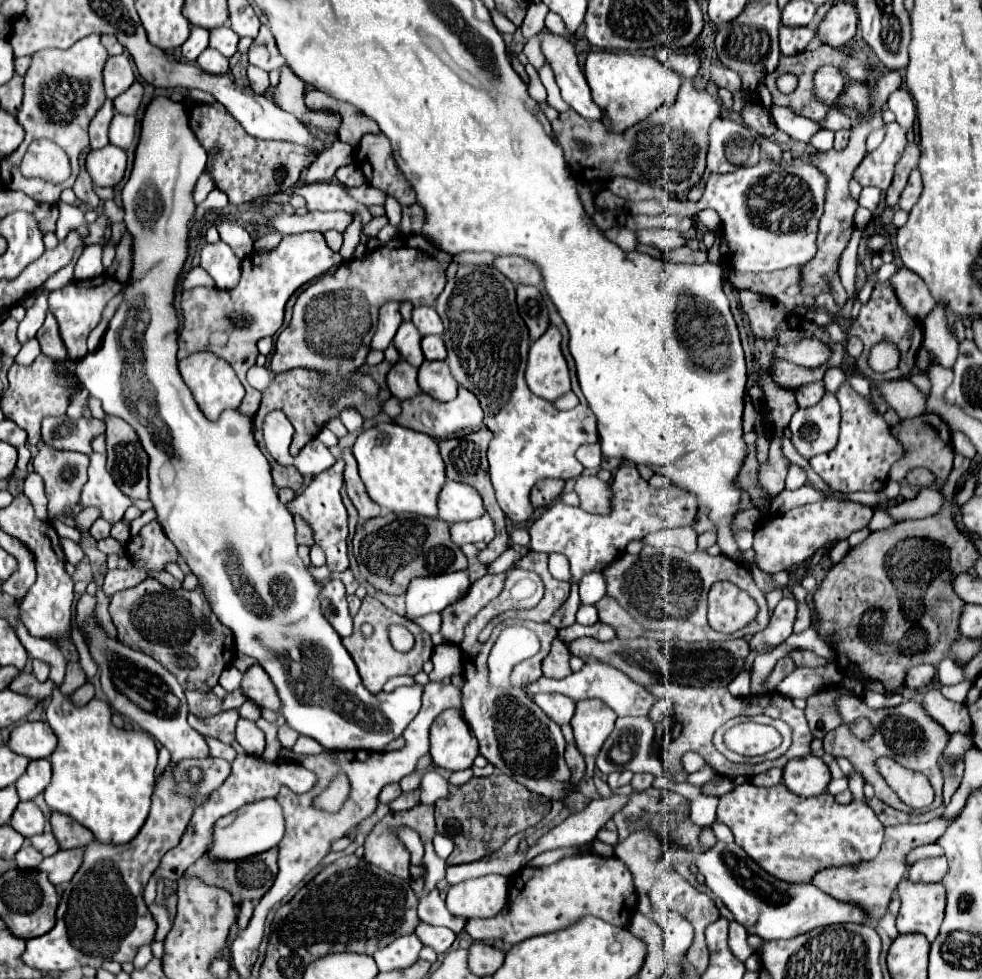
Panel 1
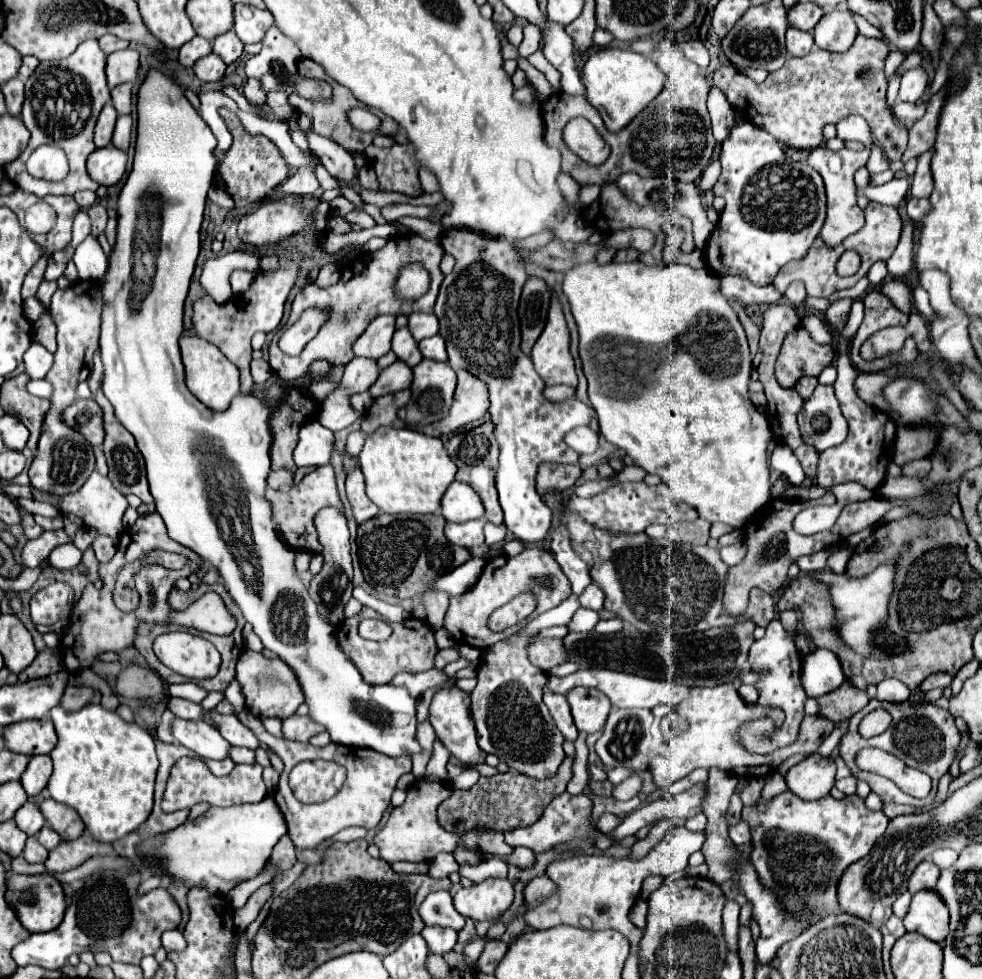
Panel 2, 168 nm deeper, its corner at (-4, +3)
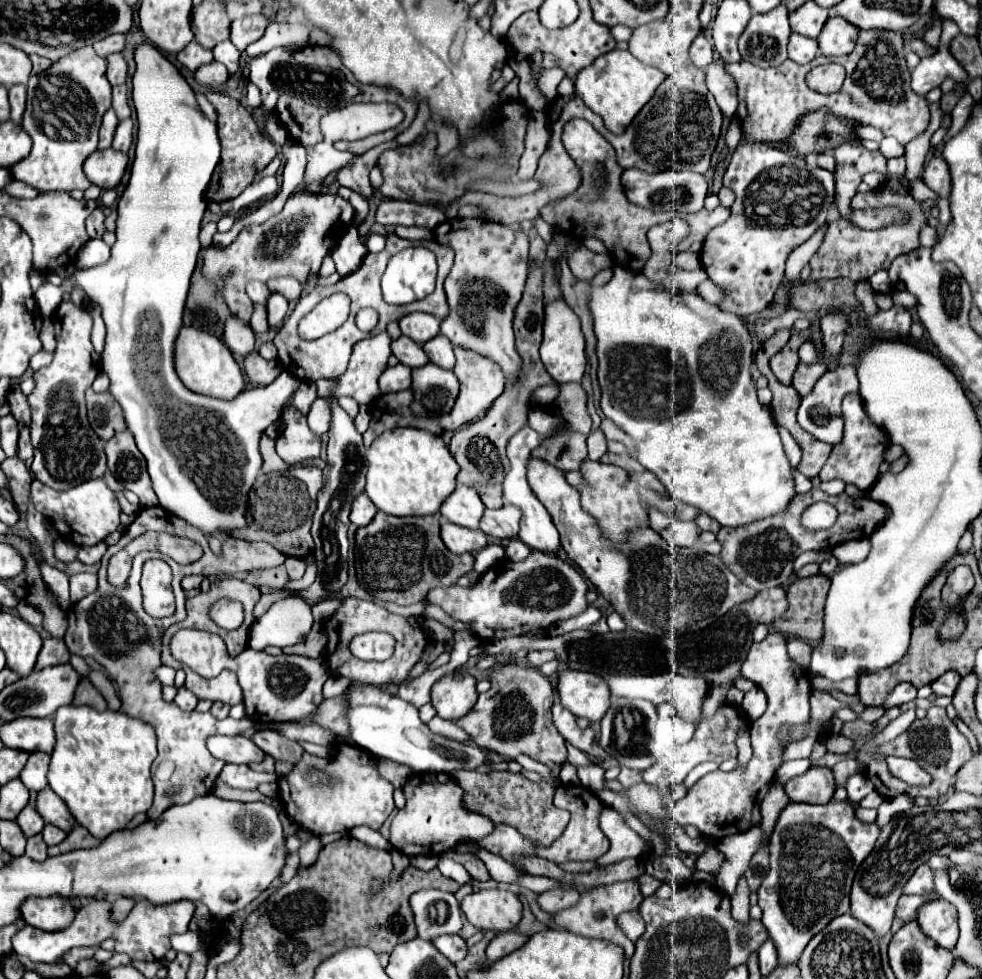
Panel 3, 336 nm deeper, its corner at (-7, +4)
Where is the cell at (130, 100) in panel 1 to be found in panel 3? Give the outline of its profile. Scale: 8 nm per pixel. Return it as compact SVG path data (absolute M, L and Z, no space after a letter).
M127 85L113 87L113 109L119 119L127 119L131 115L131 107L127 103Z

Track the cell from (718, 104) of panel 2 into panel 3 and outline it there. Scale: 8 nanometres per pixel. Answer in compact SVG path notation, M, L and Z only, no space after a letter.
M711 63L707 67L707 89L713 93L723 117L731 121L735 117L735 109L737 109L739 101L737 101L737 93L735 93L735 81L731 75L725 73L723 65Z

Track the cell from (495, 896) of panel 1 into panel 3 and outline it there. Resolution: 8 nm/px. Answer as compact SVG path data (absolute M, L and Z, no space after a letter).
M485 889L465 895L461 911L481 931L511 931L521 919L521 901L507 889Z

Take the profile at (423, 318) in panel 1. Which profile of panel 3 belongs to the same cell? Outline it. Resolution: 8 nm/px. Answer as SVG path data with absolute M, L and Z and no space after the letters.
M411 313L399 321L403 335L411 337L415 343L423 345L425 341L433 339L439 333L439 319L429 313Z

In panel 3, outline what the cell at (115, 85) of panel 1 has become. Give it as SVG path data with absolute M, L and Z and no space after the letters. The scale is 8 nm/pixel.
M111 53L107 57L107 79L111 85L123 85L127 81L127 71L129 71L129 65L123 57L123 53Z

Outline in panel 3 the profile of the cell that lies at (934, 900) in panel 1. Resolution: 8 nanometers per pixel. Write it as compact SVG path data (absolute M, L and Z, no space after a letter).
M943 899L927 901L927 905L919 907L917 923L923 929L923 933L927 933L927 937L937 941L937 945L945 949L955 947L959 929L957 929L957 909L951 903Z

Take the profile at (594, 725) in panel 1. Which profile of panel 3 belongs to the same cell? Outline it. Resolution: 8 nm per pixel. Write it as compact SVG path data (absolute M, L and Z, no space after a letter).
M563 669L557 691L563 707L567 707L575 717L601 721L609 709L607 683L593 673Z

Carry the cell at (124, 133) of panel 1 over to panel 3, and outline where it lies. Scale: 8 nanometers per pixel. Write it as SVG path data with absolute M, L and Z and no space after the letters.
M125 119L117 125L117 131L115 131L115 139L113 139L113 147L117 151L123 151L127 153L129 147L133 143L133 121L131 119Z

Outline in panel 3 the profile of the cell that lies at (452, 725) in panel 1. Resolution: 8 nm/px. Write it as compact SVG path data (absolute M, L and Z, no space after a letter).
M455 671L439 679L431 689L431 705L437 715L447 721L457 721L465 717L477 701L475 679L469 673Z

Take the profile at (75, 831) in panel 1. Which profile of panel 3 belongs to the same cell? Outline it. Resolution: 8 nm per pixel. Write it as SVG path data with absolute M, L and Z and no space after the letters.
M49 787L39 791L39 795L37 795L37 811L45 819L45 823L57 825L65 833L69 833L77 825L75 817L67 809L67 805Z

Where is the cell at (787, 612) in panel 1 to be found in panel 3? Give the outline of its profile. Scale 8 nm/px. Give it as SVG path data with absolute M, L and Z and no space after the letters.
M771 633L761 641L753 643L749 649L749 655L741 667L741 675L755 685L759 685L767 695L767 711L751 723L751 743L753 743L753 757L747 763L745 769L735 769L729 773L713 771L701 781L697 781L683 799L673 803L669 807L669 815L679 825L695 825L705 837L711 837L713 841L719 841L723 837L743 833L759 823L759 803L769 791L775 771L781 765L781 753L783 747L777 741L775 733L781 725L793 725L793 723L805 723L811 719L811 679L809 673L797 665L787 655L787 637L783 633Z

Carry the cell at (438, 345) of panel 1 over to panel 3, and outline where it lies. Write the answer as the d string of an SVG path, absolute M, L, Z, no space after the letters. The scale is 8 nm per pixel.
M437 335L431 341L423 345L423 351L429 355L431 363L443 367L443 369L453 369L455 365L455 355L453 355L453 345L447 341L447 337Z

